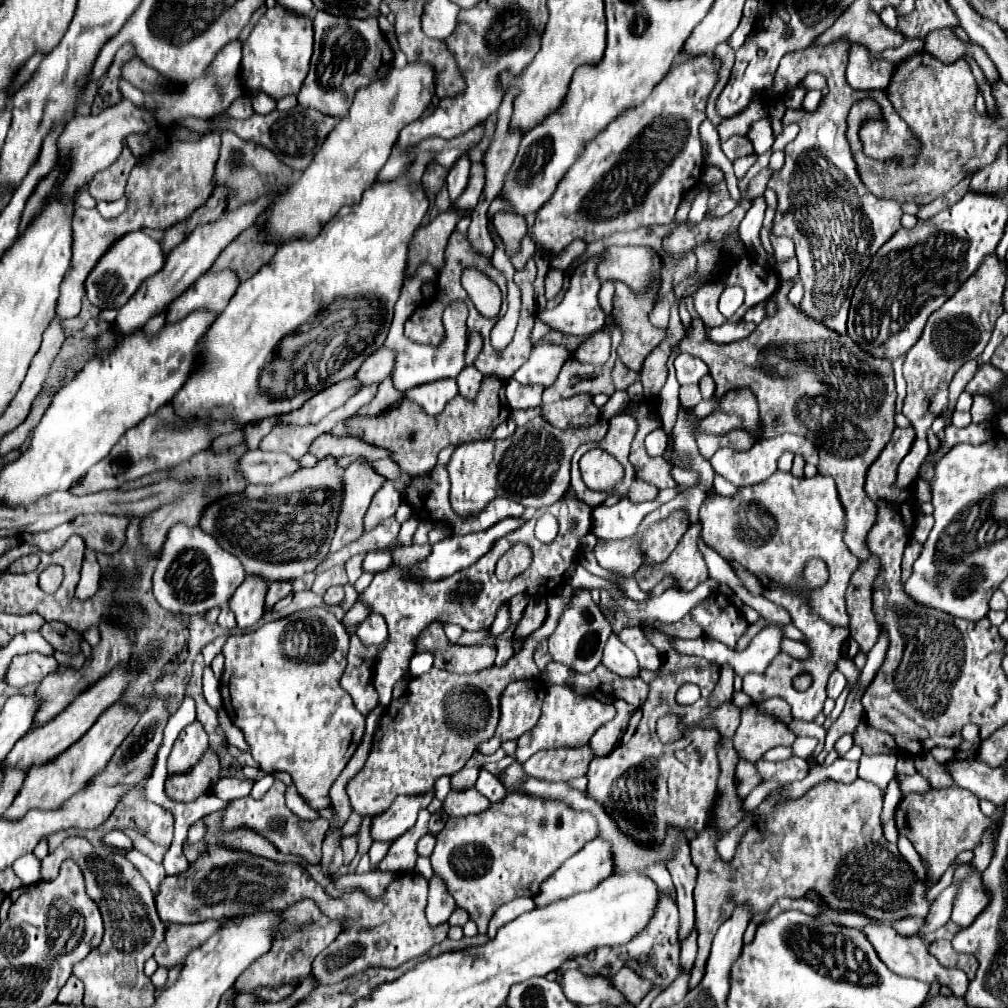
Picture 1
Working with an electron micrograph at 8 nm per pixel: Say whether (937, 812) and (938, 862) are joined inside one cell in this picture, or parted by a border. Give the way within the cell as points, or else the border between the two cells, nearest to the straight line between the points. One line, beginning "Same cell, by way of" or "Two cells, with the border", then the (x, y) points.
Same cell, by way of (935, 858)

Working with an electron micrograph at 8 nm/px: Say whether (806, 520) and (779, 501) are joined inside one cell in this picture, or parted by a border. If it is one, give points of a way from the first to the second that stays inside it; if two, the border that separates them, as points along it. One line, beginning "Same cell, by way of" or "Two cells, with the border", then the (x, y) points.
Same cell, by way of (788, 501)

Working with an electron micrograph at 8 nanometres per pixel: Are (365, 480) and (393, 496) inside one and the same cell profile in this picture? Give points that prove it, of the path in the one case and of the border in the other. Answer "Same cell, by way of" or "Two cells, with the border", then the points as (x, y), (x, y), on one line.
Two cells, with the border (365, 531), (364, 516), (375, 493), (381, 489), (386, 480)

